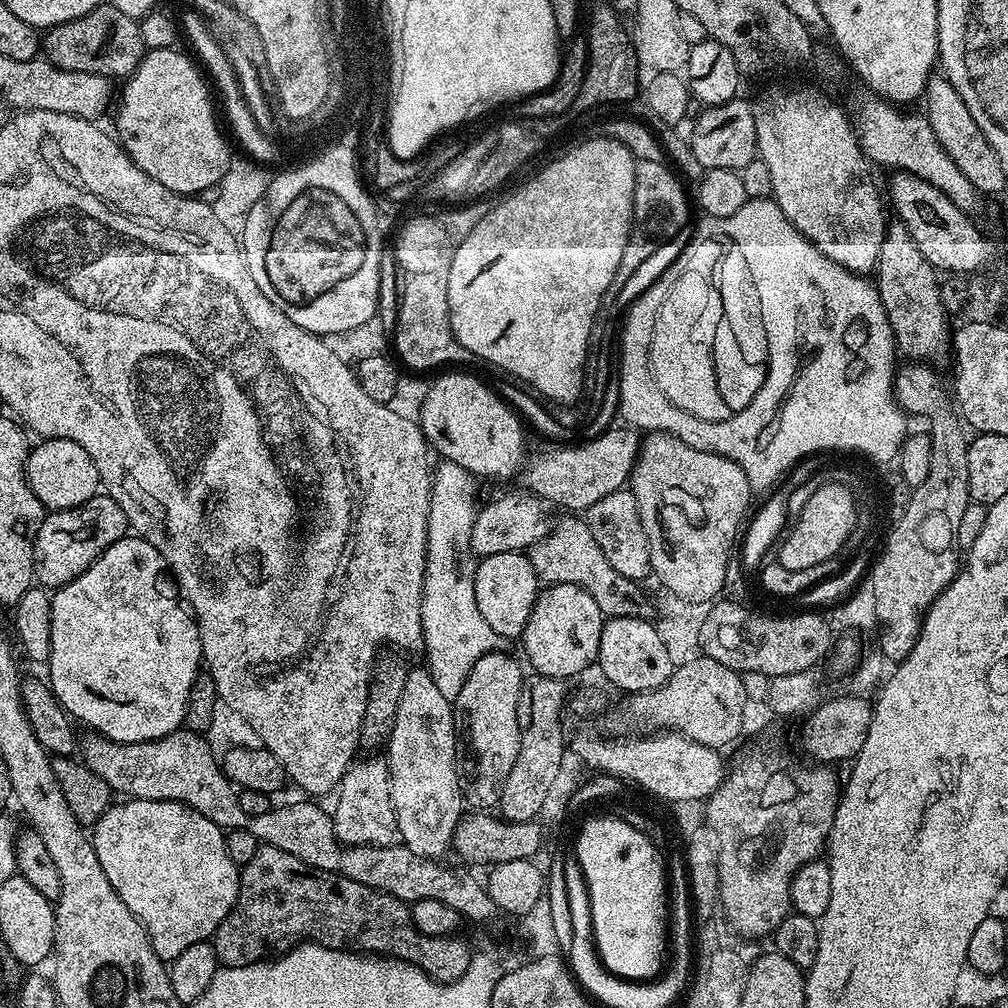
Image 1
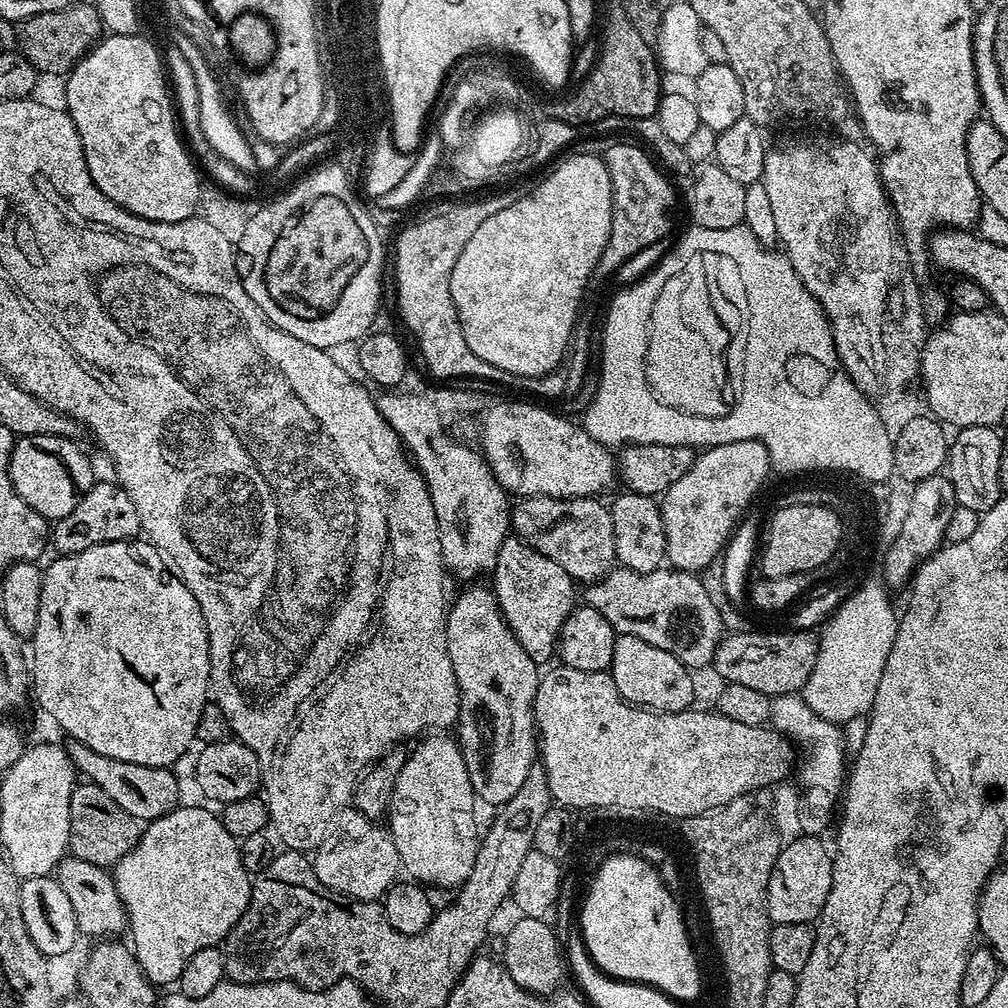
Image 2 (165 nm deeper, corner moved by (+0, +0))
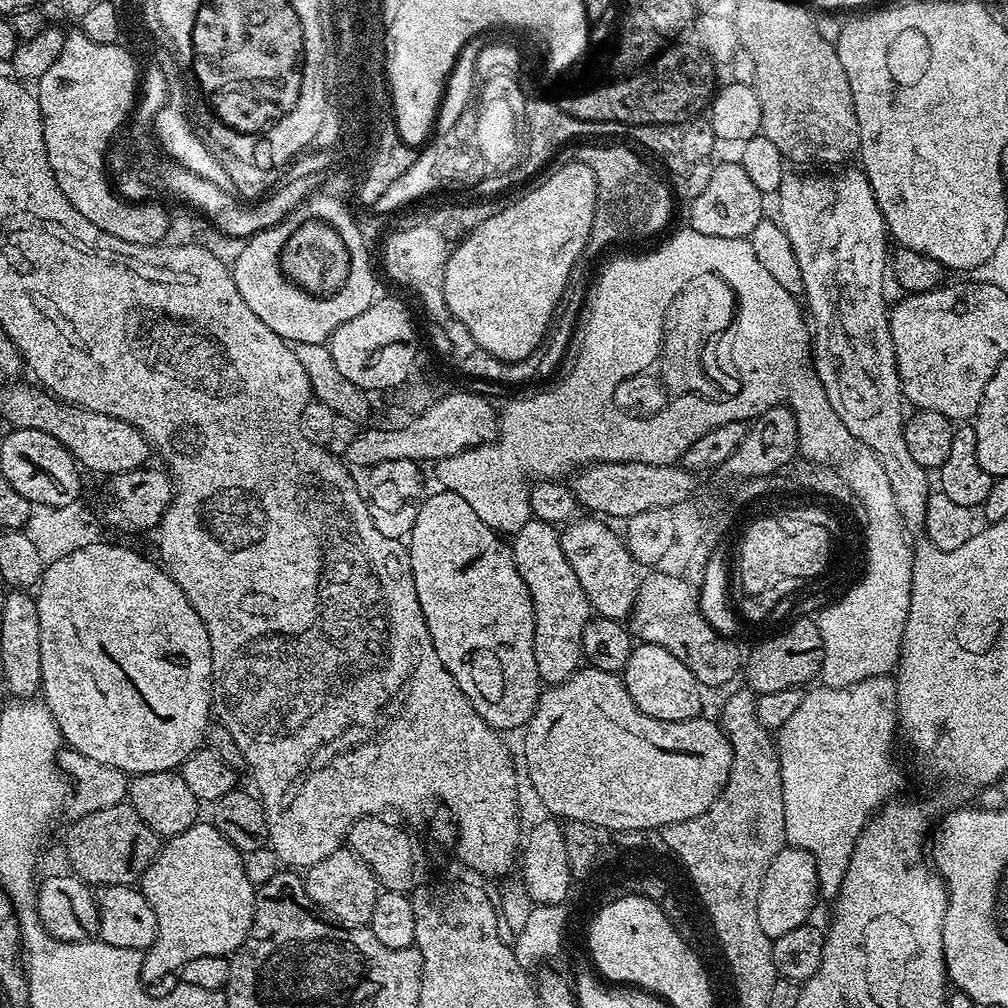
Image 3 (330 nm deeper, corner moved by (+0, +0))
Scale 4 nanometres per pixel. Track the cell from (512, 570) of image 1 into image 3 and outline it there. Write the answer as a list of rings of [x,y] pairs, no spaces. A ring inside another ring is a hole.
[[[538,519],[527,520],[511,537],[514,566],[518,566],[518,574],[522,574],[522,582],[526,582],[526,590],[530,590],[530,598],[534,606],[534,662],[538,666],[538,674],[545,685],[561,684],[578,671],[582,664],[582,630],[586,630],[588,621],[593,615],[593,608],[588,604],[586,593],[578,582],[566,555],[563,554],[560,532],[557,525],[548,524]]]

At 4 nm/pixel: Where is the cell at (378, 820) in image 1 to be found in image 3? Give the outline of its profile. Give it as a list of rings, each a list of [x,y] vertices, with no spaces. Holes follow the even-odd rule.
[[[347,846],[334,850],[334,854],[307,869],[304,888],[308,891],[308,900],[321,913],[329,912],[324,914],[344,926],[367,925],[370,914],[374,914],[374,902],[382,891],[370,866],[366,866],[366,862],[362,862],[362,858],[358,858],[358,854],[354,854]]]

